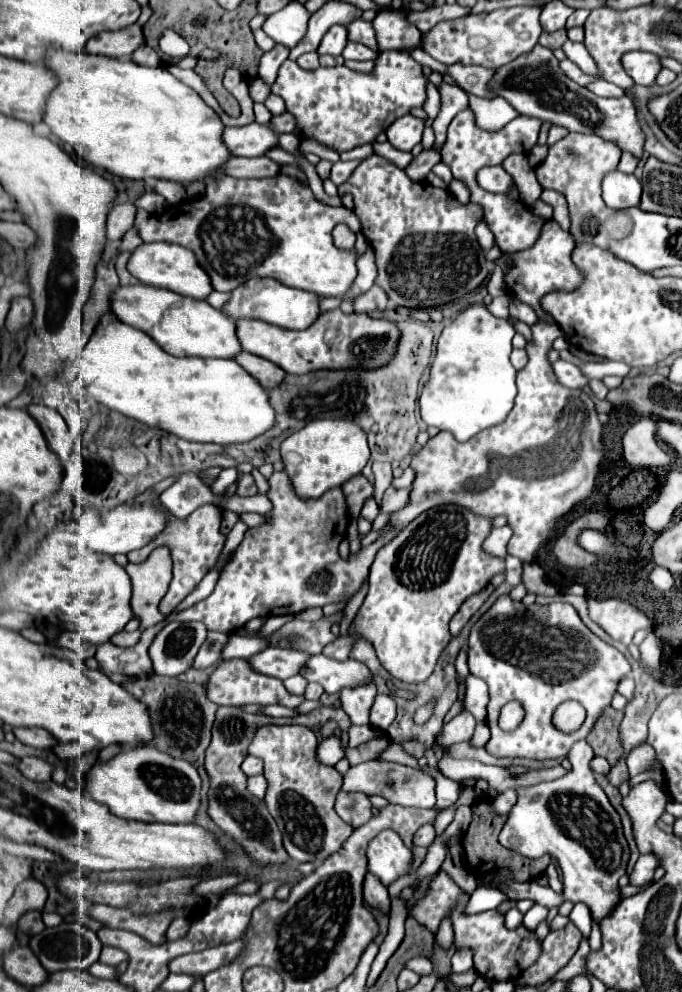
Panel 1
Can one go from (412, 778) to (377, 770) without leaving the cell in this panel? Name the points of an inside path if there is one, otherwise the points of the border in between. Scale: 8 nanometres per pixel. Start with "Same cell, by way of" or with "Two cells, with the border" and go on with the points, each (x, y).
Same cell, by way of (394, 776)

